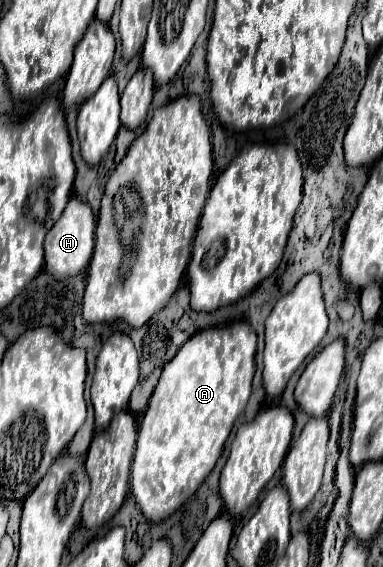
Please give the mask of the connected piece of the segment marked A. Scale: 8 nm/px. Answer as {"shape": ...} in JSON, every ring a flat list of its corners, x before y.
{"shape":[[236,322,230,326,200,330,164,366,164,372,150,398,148,410,142,418,130,472,130,488,146,520,162,522,168,516,172,516,172,512,176,512,212,472,214,464,222,454,224,442,232,432,234,420,242,414,242,410,248,404,254,376,254,354,256,332,246,322]]}

